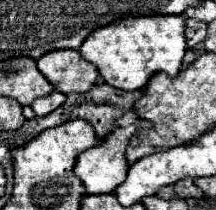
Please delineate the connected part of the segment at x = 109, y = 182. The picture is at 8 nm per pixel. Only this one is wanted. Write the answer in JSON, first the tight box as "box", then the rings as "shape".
{"box":[74,119,150,194],"shape":[[[137,119],[132,126],[117,127],[112,134],[108,134],[102,142],[98,142],[94,148],[82,152],[76,160],[74,166],[74,174],[76,178],[82,182],[86,194],[104,194],[104,192],[114,192],[118,184],[124,182],[126,174],[128,174],[128,164],[124,158],[124,150],[128,146],[128,140],[132,138],[132,134],[136,130],[150,128],[150,122],[143,119]]]}

